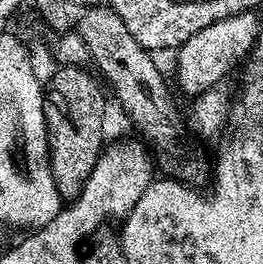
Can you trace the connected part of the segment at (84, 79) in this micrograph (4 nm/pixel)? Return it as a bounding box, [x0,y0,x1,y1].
[41,64,107,200]

